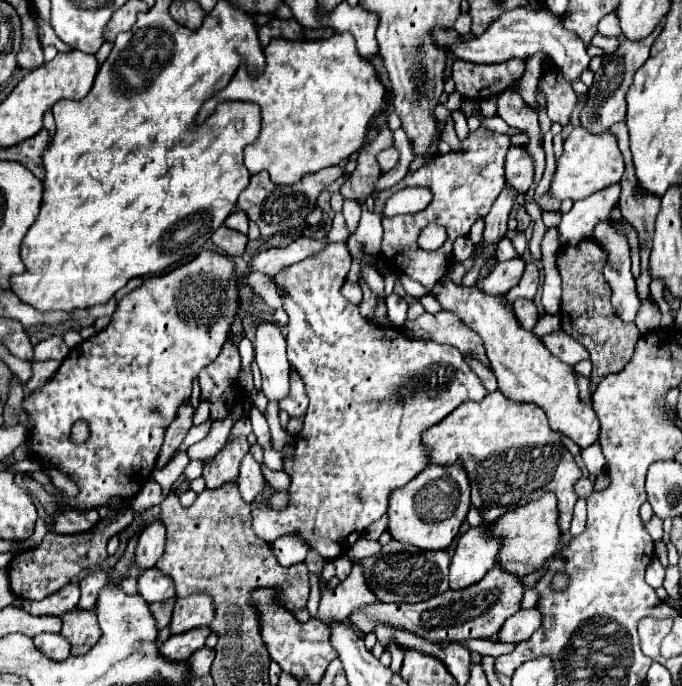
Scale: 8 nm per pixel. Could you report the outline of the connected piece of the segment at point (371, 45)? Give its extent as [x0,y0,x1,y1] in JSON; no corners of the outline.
[323,2,379,58]

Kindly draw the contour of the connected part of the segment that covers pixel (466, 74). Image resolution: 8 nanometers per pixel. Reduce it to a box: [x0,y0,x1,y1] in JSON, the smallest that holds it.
[453,58,525,100]

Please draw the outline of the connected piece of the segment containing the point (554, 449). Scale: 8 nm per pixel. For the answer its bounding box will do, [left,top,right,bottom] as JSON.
[423,390,581,532]

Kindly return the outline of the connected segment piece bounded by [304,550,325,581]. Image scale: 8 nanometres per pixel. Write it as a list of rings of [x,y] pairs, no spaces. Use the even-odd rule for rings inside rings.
[[[308,551],[304,563],[306,564],[308,570],[321,579],[322,567],[325,559],[320,556],[317,551]]]

